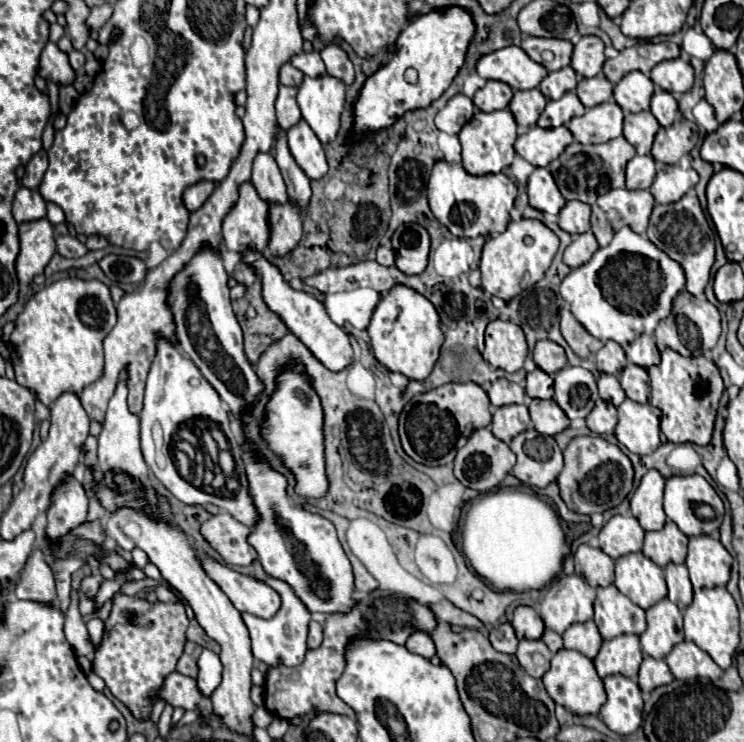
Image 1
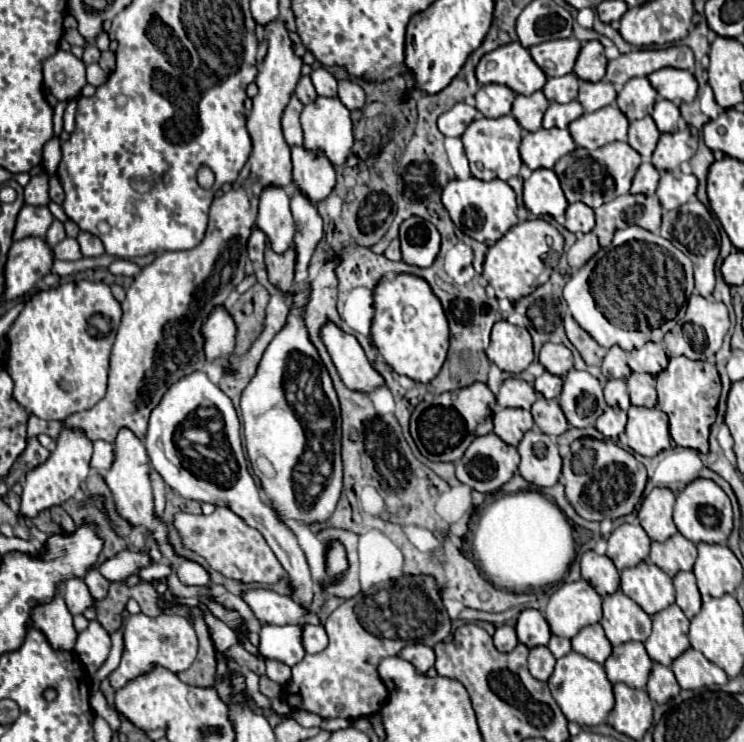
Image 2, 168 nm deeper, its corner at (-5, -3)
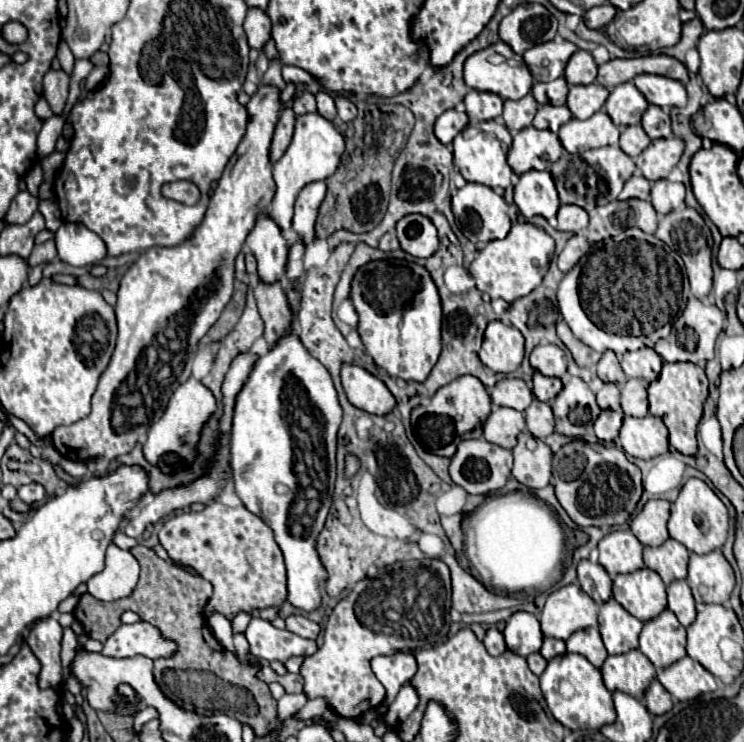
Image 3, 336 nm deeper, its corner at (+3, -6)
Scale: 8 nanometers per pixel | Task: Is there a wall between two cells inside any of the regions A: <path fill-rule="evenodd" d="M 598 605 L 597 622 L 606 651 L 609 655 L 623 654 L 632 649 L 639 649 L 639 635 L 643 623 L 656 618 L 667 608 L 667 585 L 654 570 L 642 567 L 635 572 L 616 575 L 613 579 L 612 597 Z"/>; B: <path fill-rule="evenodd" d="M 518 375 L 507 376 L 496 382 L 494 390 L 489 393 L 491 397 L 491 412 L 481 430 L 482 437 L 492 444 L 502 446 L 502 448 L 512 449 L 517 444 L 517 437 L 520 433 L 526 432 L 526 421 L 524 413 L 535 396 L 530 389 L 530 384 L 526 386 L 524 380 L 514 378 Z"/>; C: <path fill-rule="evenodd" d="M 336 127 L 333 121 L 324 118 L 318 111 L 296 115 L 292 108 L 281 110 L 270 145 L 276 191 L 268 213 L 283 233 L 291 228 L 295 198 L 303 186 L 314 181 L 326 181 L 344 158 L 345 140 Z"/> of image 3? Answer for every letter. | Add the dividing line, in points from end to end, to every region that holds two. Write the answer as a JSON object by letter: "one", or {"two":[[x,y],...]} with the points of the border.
{"A":{"two":[[612,597],[627,611],[642,623]]},"B":{"two":[[492,404],[507,406],[522,412]]},"C":{"two":[[297,115],[289,144],[281,156],[273,163]]}}

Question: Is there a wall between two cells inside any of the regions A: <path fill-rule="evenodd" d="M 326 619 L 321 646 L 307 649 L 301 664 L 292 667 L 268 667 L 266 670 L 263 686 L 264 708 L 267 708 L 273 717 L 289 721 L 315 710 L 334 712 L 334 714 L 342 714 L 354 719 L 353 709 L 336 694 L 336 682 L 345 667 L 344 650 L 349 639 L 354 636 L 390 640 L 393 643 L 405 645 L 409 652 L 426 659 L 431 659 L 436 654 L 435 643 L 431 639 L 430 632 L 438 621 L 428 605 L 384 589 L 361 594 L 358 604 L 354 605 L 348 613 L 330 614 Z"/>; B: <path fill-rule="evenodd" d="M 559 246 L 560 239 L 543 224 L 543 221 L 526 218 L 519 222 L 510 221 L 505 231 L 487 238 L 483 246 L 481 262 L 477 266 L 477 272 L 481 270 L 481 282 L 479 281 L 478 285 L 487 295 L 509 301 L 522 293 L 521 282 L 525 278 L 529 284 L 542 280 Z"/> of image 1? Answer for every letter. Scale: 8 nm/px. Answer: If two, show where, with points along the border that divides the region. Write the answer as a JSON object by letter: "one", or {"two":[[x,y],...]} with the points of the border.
{"A":{"two":[[429,633],[417,629],[404,642],[405,644]]},"B":"one"}

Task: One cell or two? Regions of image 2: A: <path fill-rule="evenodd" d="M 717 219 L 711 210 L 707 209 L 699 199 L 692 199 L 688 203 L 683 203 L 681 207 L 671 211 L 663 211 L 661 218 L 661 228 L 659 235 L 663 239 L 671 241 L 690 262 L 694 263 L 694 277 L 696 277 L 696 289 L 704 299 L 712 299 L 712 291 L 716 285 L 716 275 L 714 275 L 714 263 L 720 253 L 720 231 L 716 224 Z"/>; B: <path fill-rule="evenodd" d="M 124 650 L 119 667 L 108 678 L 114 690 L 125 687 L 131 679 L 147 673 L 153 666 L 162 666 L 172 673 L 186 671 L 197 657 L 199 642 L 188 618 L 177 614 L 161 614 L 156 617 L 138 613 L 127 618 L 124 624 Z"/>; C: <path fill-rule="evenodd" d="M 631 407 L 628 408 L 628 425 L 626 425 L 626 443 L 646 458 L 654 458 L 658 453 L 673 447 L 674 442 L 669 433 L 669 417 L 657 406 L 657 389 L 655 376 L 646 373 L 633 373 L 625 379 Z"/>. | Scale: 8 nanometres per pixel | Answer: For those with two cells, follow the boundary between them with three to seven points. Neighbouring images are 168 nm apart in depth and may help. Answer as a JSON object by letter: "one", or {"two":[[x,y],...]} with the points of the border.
{"A":"one","B":"one","C":{"two":[[631,405],[644,406],[656,406]]}}

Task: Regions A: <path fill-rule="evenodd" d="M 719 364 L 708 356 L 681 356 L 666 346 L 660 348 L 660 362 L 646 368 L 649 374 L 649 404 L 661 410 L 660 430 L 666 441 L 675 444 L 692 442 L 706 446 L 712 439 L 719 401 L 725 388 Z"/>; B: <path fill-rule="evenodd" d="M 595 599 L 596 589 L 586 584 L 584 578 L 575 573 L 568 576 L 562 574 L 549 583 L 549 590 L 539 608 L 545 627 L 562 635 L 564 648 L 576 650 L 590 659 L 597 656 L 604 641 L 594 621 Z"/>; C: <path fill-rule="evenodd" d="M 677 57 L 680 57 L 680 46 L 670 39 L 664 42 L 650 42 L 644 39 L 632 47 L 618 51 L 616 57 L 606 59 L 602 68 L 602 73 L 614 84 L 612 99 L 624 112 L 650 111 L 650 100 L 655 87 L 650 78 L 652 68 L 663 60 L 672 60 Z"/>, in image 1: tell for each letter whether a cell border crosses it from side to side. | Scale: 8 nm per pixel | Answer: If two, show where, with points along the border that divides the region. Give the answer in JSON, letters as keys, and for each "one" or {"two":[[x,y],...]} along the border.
{"A":"one","B":{"two":[[593,619],[573,623],[562,635]]},"C":{"two":[[649,77],[641,71],[634,70],[630,71],[614,85]]}}

